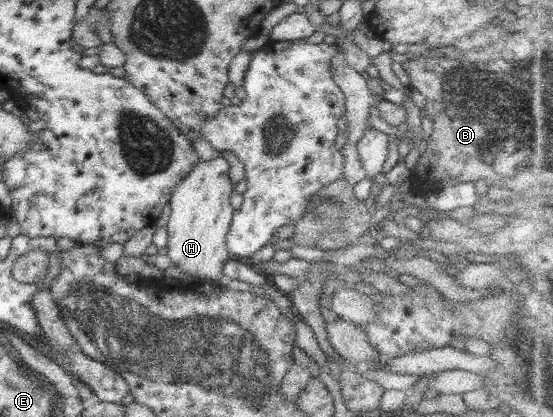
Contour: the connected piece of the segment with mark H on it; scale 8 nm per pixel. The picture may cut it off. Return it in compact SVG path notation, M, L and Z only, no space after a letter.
M220 154L207 161L198 160L184 180L176 185L167 202L170 214L167 220L167 253L180 271L190 276L189 284L194 286L207 282L218 282L222 275L222 265L232 258L225 243L225 236L233 210L228 198L232 192L228 179L228 160Z

